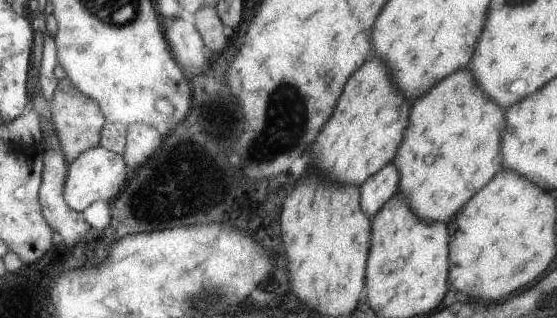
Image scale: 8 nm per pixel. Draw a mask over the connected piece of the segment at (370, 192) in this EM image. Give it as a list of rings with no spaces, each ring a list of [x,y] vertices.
[[[388,162],[379,172],[369,177],[360,186],[360,205],[365,214],[373,217],[388,202],[389,198],[399,192],[400,170]]]

